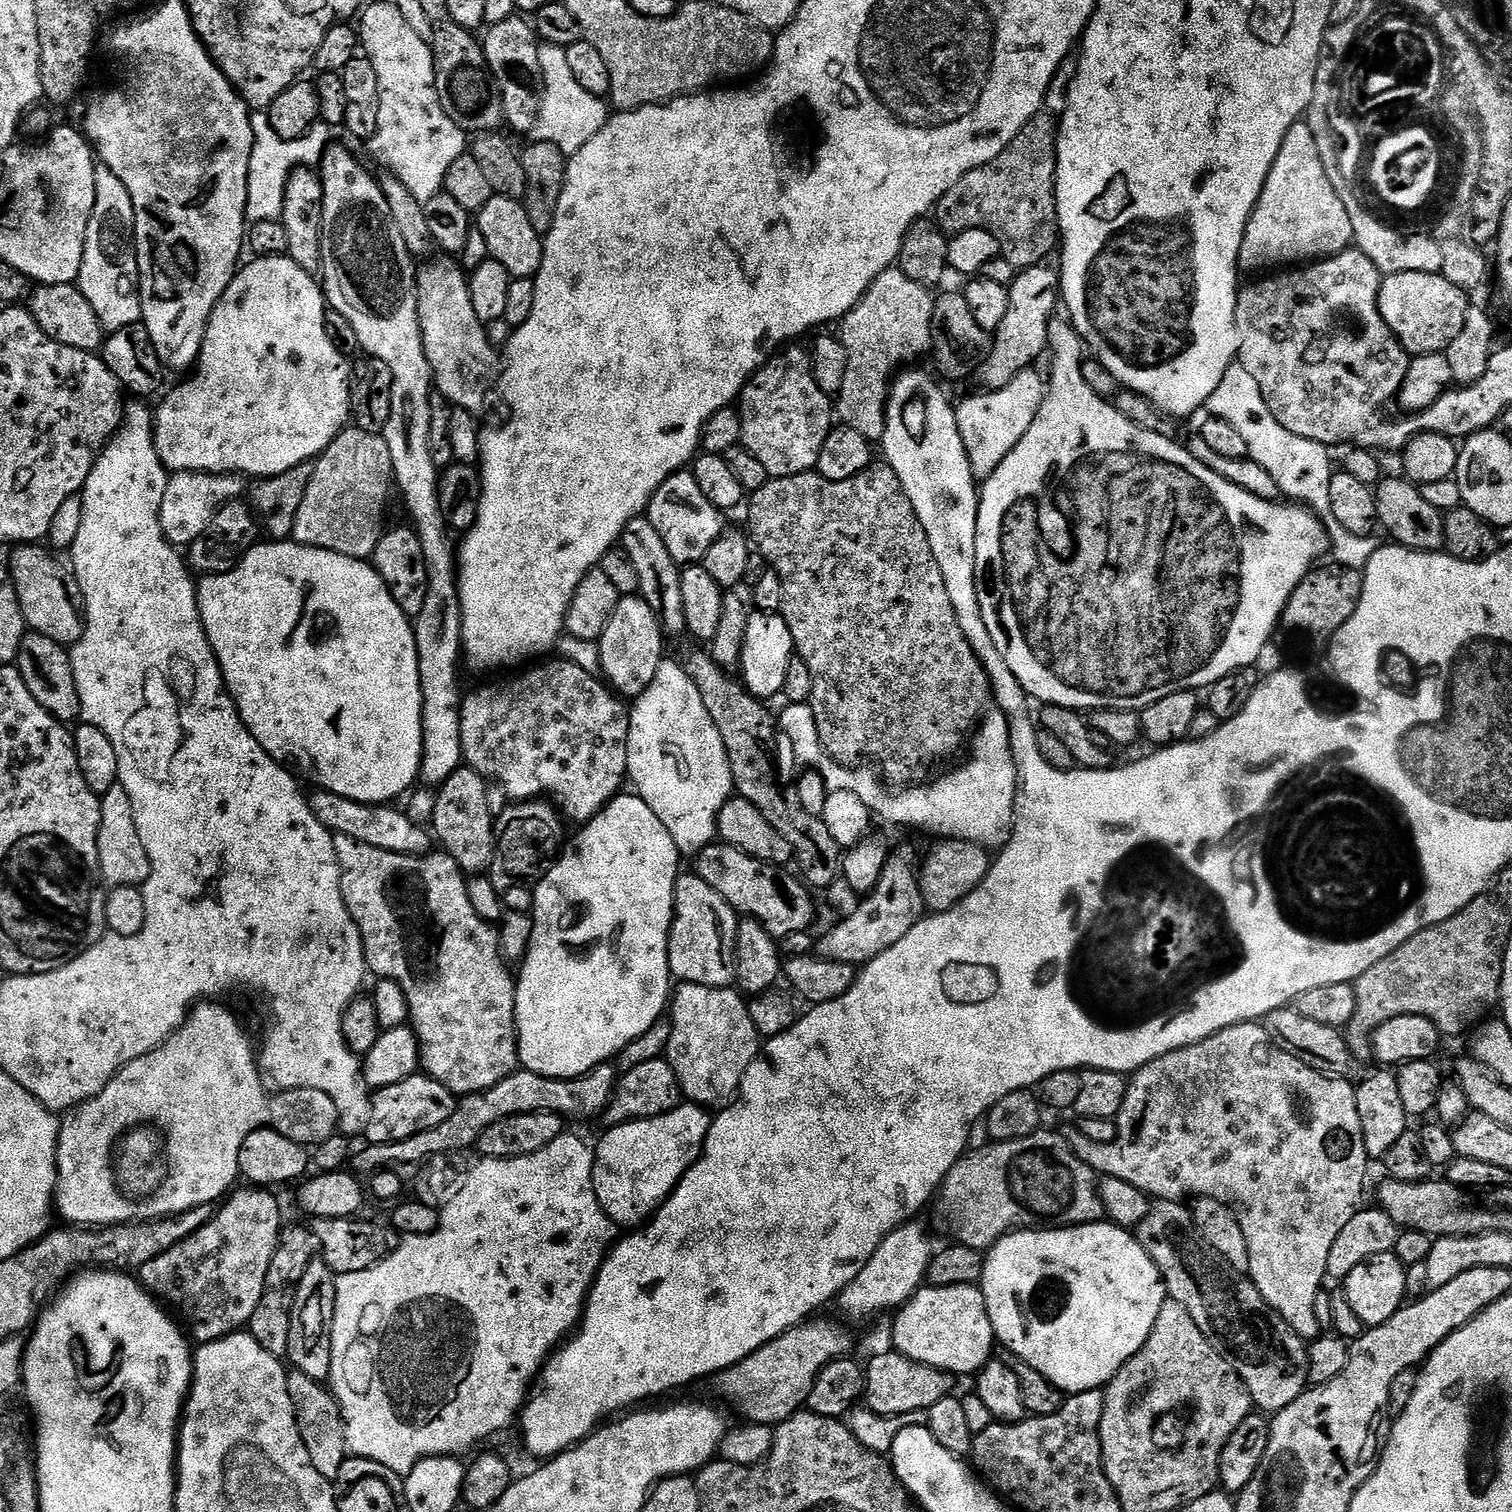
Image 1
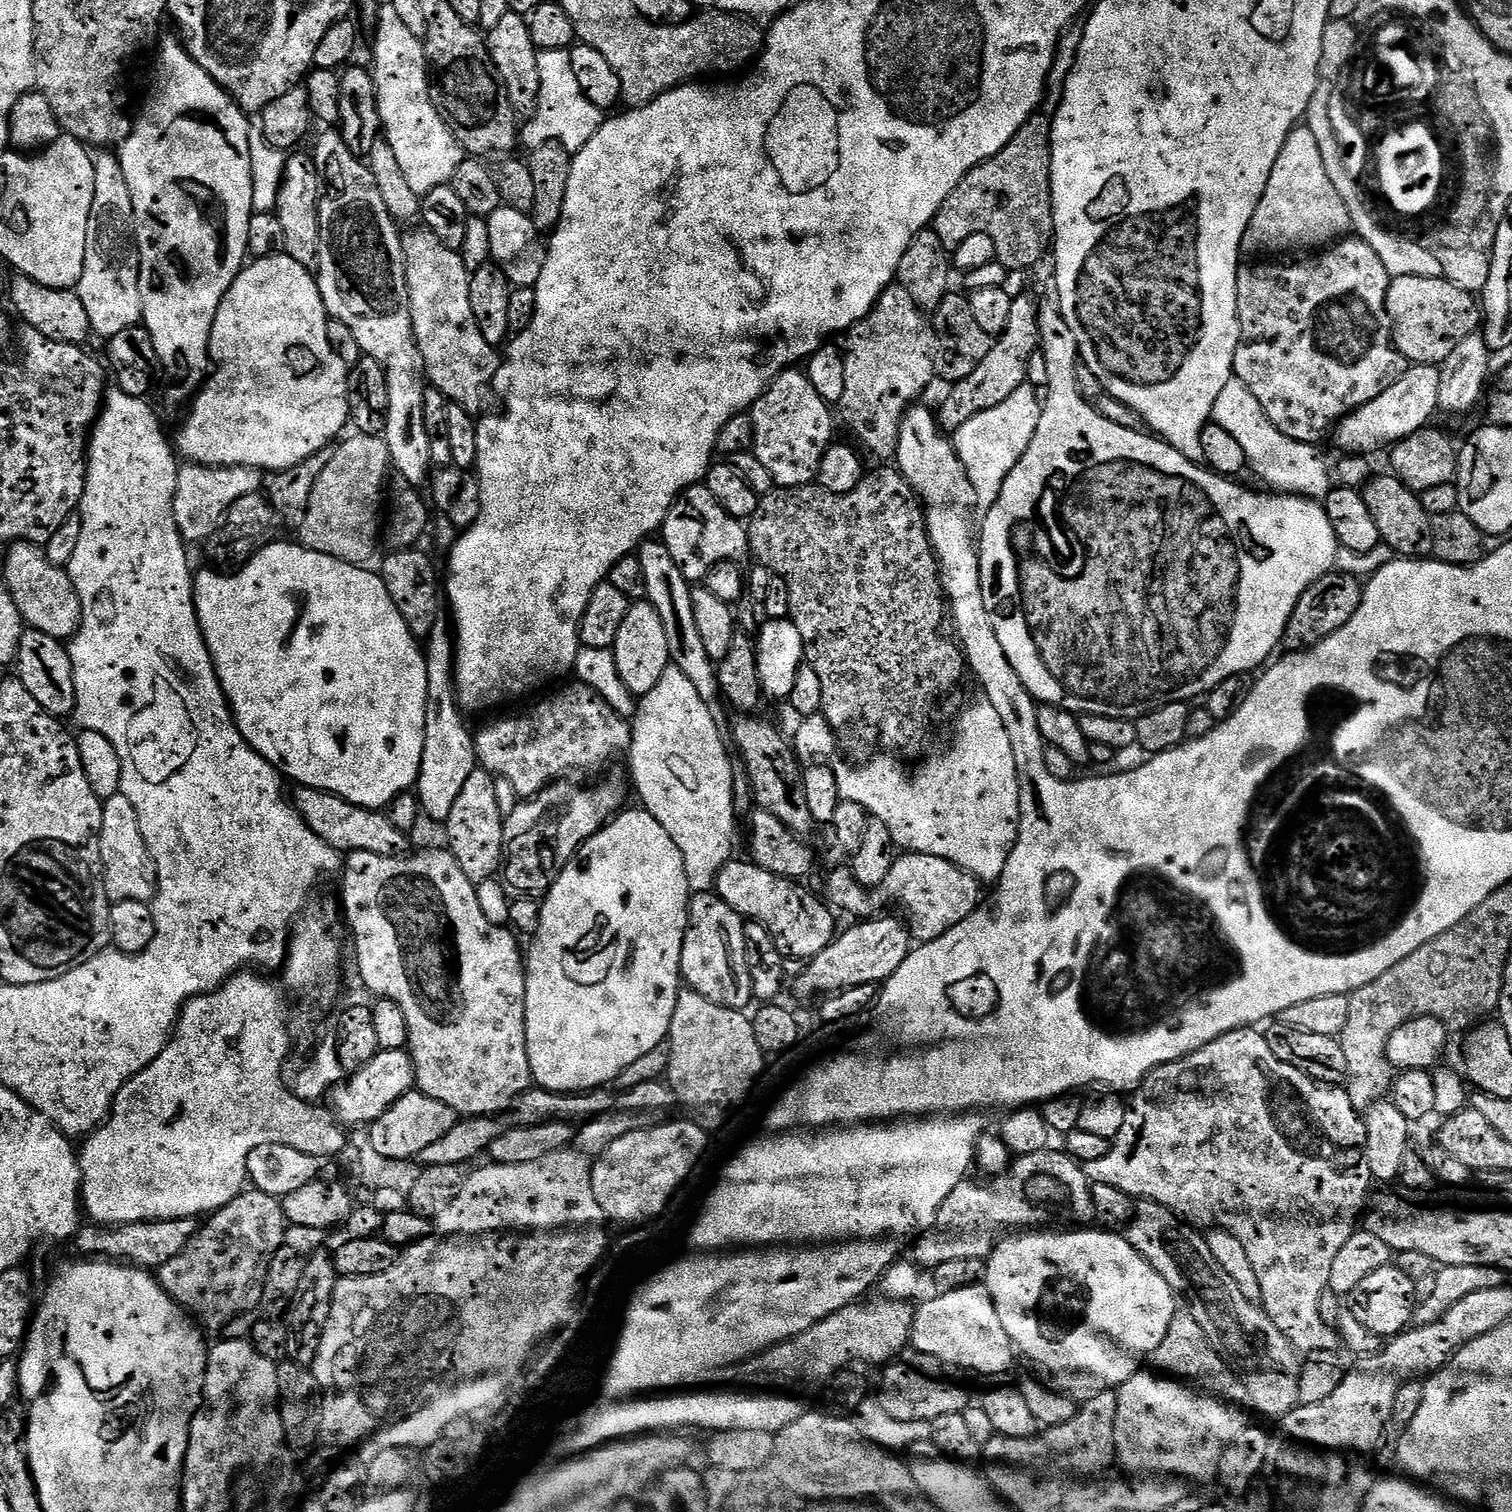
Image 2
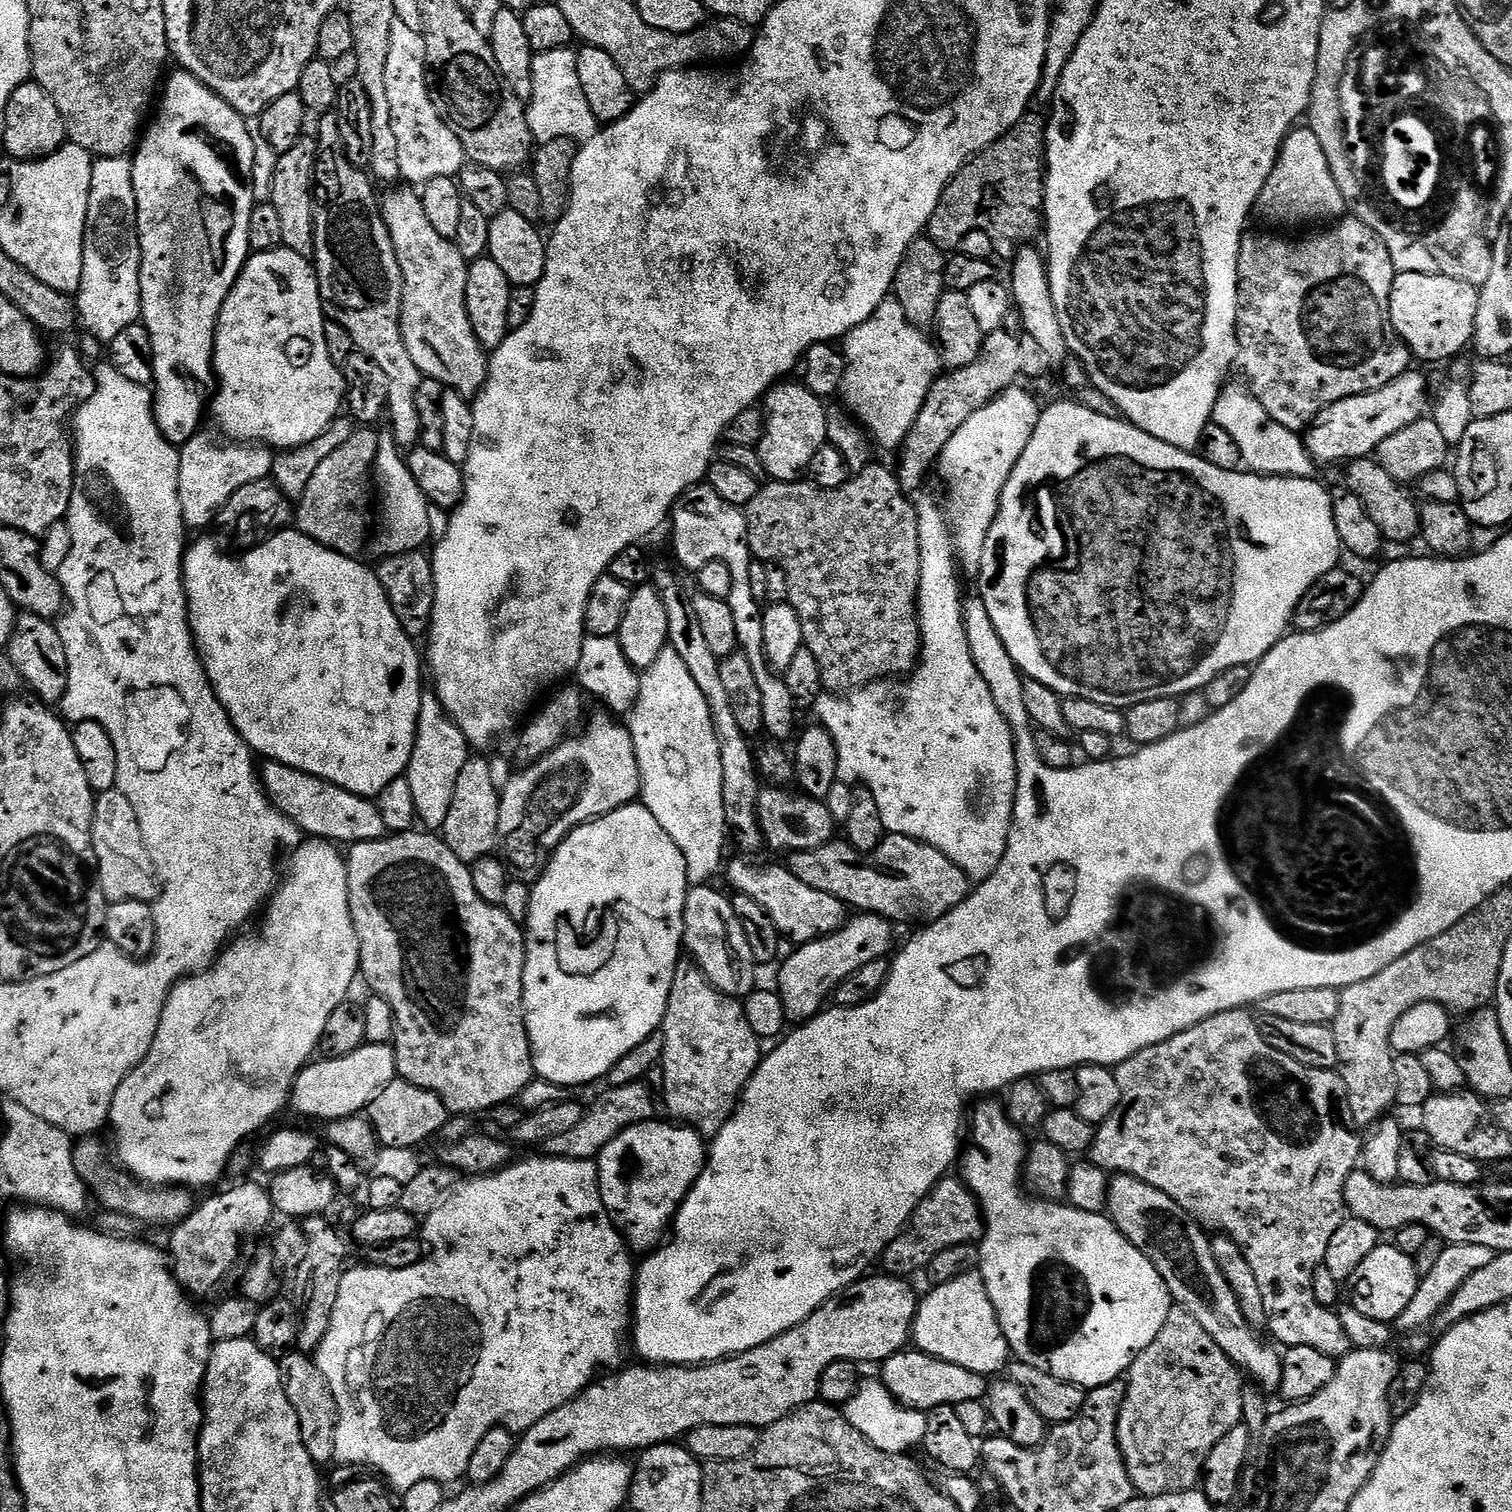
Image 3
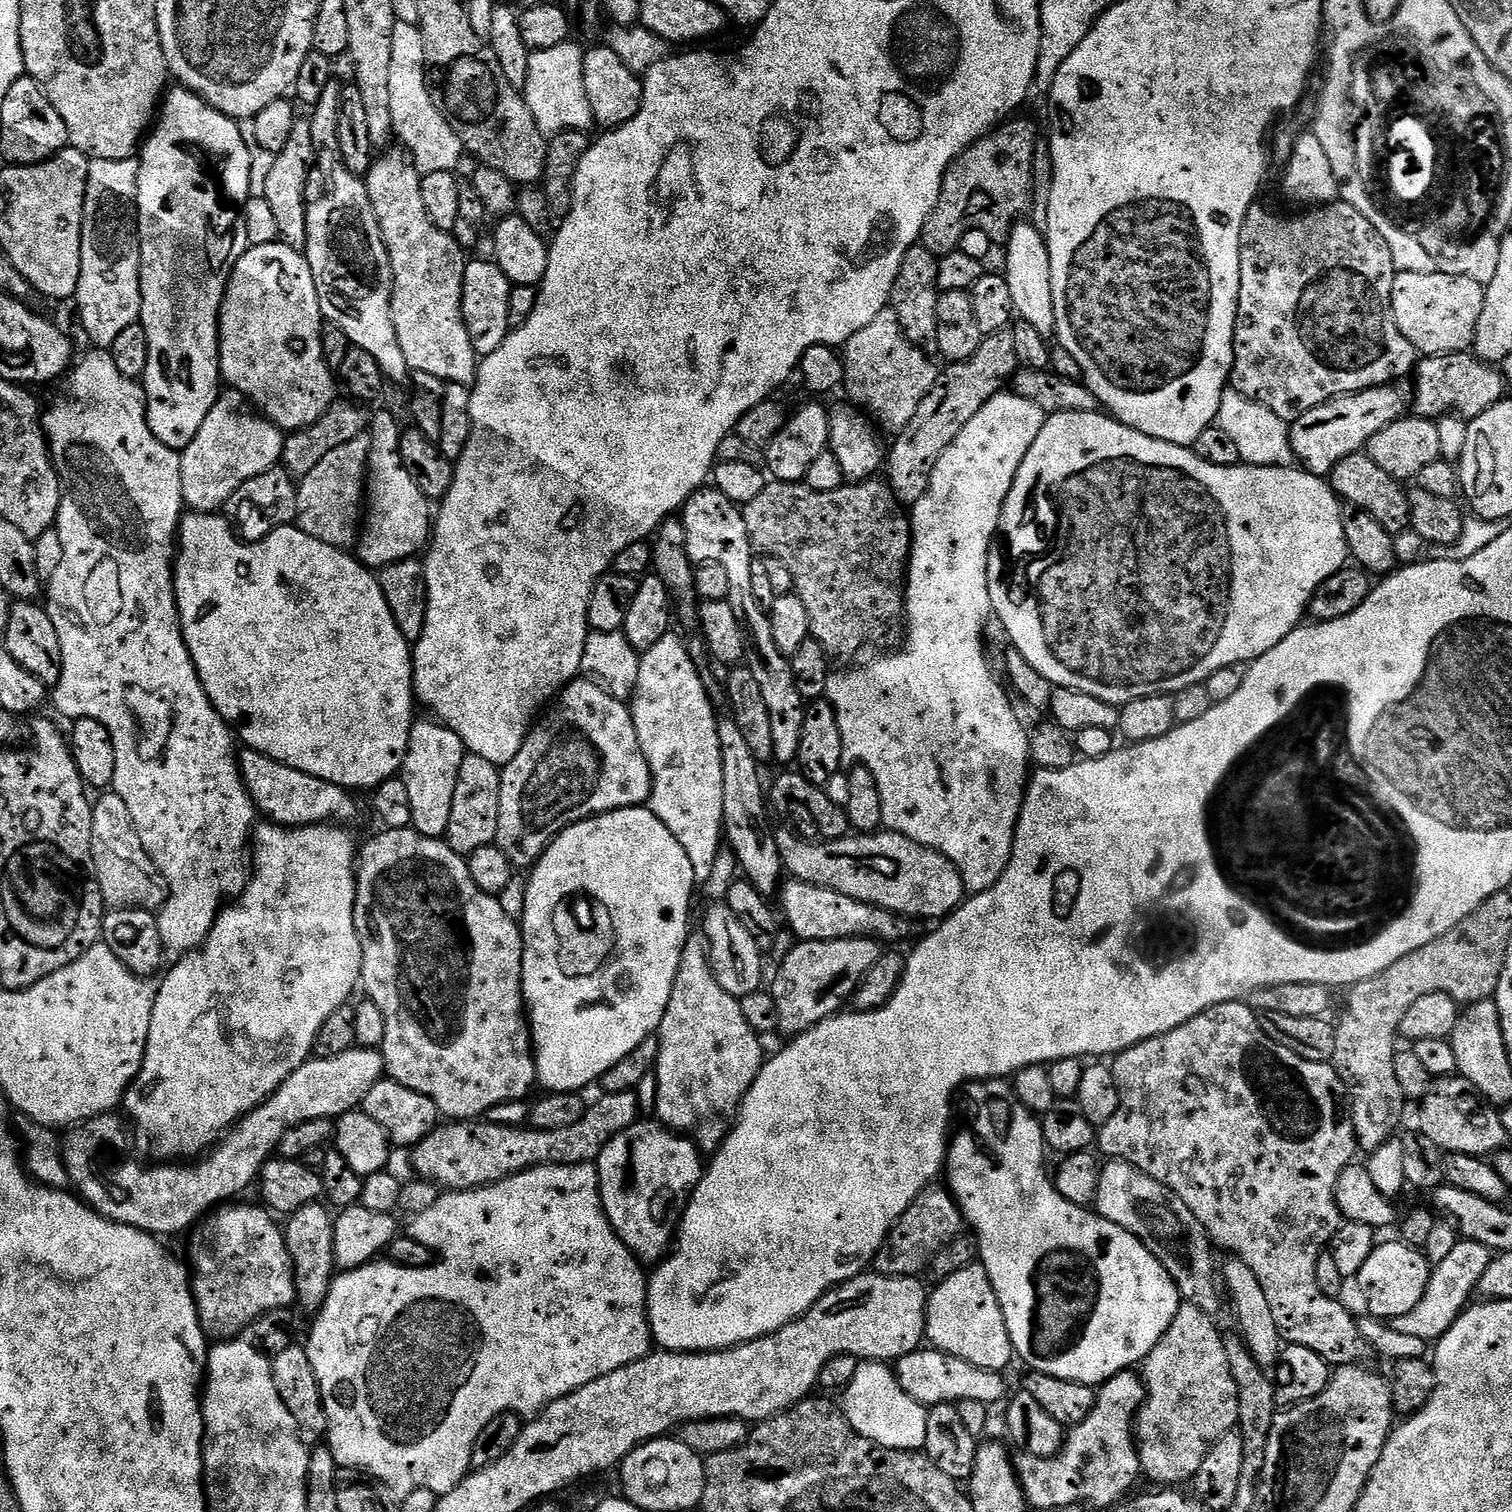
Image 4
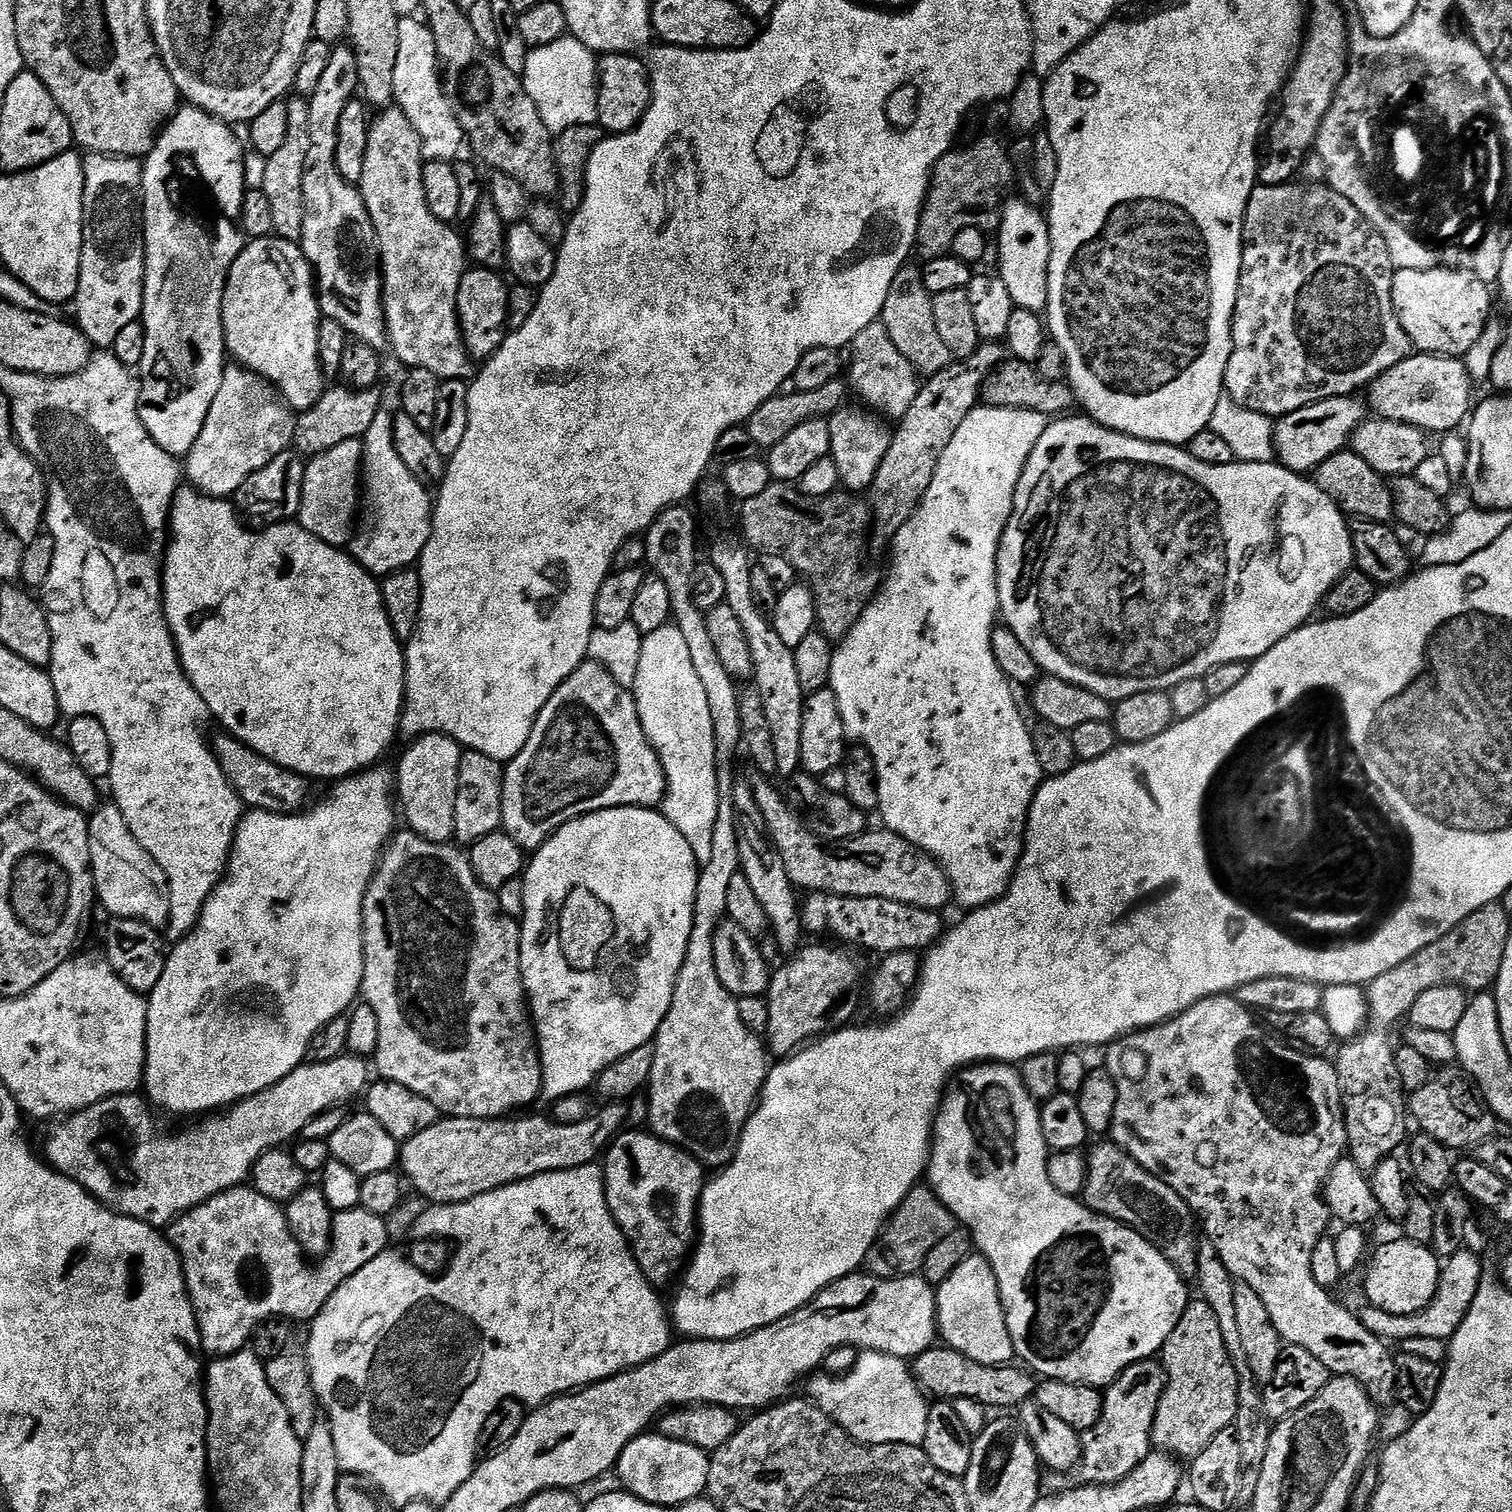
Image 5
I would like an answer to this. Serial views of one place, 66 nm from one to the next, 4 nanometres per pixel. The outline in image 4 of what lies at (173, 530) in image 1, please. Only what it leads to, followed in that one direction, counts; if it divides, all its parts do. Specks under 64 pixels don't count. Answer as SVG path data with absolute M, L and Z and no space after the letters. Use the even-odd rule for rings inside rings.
M221 395L210 410L210 414L206 414L206 422L202 422L202 430L198 430L196 437L180 452L182 494L185 505L193 512L219 513L227 505L234 490L242 486L242 482L250 482L250 478L258 478L258 474L266 474L266 470L277 467L283 461L285 433L263 415L251 416L250 413L243 412L240 409L241 401L235 395L232 396Z

